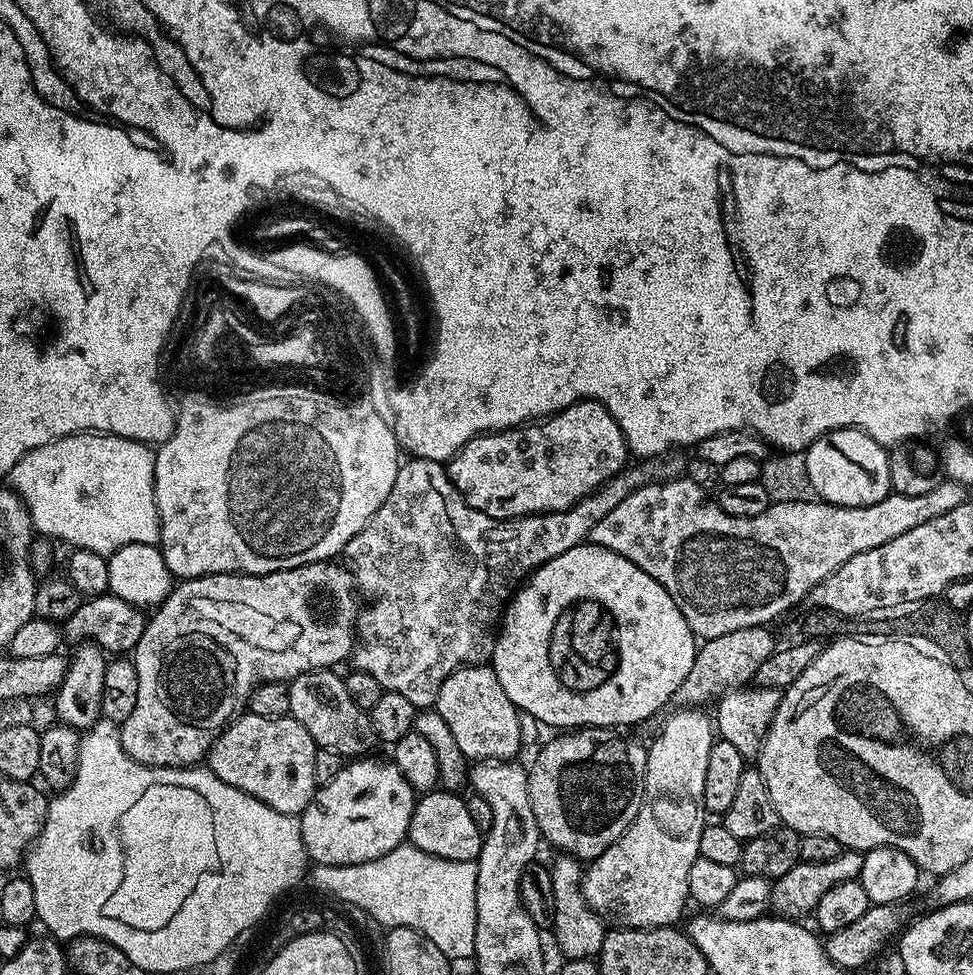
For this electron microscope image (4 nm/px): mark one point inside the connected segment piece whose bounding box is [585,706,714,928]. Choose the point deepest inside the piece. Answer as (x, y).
(642, 881)

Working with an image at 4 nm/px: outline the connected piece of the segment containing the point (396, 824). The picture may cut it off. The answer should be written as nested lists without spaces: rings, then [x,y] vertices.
[[[356,758],[345,763],[338,778],[334,778],[334,782],[329,784],[319,785],[312,801],[300,813],[298,819],[302,842],[308,851],[309,861],[334,866],[361,864],[374,858],[382,858],[382,854],[390,854],[390,850],[408,840],[408,827],[416,810],[418,793],[398,770],[396,763],[383,764],[380,760],[368,759]]]

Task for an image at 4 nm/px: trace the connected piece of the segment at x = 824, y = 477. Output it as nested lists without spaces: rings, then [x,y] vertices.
[[[836,428],[833,432],[819,436],[803,453],[804,468],[808,471],[807,483],[817,492],[820,499],[828,504],[836,504],[839,508],[865,508],[874,502],[882,502],[882,498],[892,492],[889,455],[889,449],[885,445],[874,442],[874,438],[870,438],[862,429]]]

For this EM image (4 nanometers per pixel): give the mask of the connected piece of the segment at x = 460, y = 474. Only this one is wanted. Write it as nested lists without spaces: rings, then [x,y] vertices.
[[[577,400],[576,403],[571,404],[569,408],[564,408],[561,412],[541,419],[539,422],[529,422],[523,426],[506,428],[494,432],[485,432],[476,436],[469,444],[465,444],[464,447],[452,457],[450,461],[450,475],[452,485],[460,491],[460,497],[474,510],[478,510],[490,518],[514,520],[518,516],[530,516],[542,512],[561,512],[563,508],[571,508],[572,505],[579,502],[581,498],[595,492],[597,488],[601,488],[611,476],[616,476],[620,472],[623,472],[626,465],[629,463],[628,456],[630,457],[628,443],[624,440],[624,435],[618,426],[618,422],[606,410],[606,406],[601,404],[598,400]]]

